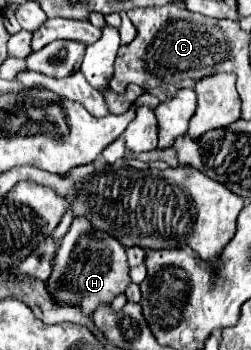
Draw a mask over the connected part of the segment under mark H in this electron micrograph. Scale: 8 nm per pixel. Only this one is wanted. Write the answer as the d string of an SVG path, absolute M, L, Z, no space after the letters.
M76 216L60 242L58 260L54 260L54 272L46 284L58 304L78 304L78 308L90 316L98 304L110 304L112 298L122 294L130 284L124 246L108 232L94 228L84 216Z

